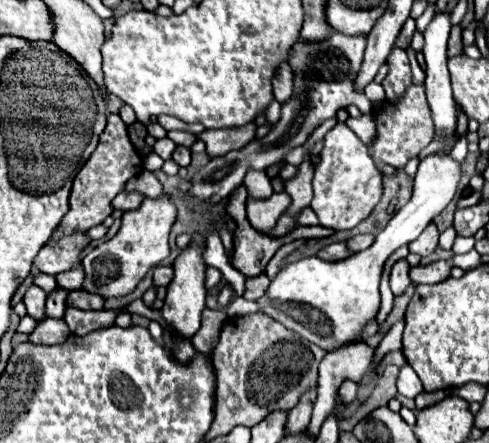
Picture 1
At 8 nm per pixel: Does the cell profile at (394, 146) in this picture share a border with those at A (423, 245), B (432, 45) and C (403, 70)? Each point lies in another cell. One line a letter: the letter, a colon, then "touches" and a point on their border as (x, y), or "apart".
A: apart
B: touches (431, 119)
C: touches (401, 98)

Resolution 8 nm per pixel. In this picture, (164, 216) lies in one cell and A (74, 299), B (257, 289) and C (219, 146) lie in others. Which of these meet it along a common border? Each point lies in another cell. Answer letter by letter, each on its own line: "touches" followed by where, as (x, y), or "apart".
A: touches (93, 293)
B: apart
C: apart

